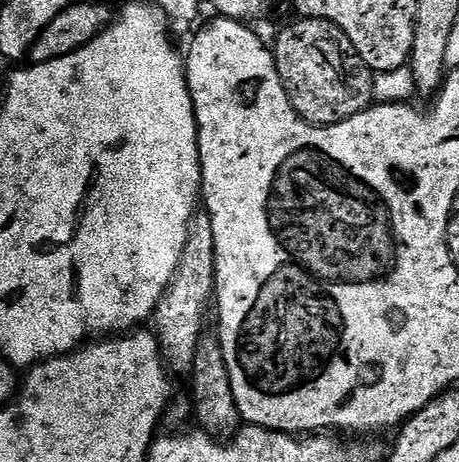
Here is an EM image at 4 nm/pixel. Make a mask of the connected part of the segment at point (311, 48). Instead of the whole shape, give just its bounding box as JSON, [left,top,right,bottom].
[272,19,375,127]

